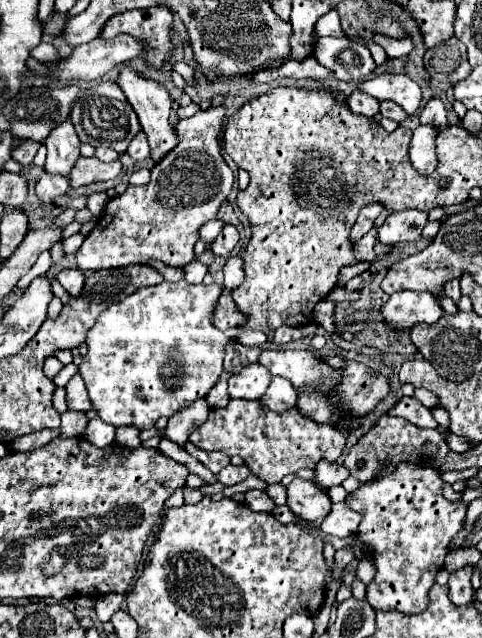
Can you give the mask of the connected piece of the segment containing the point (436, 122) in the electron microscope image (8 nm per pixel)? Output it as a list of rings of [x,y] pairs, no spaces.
[[[431,98],[421,110],[421,124],[429,124],[435,130],[443,130],[447,126],[447,110],[439,98]]]

